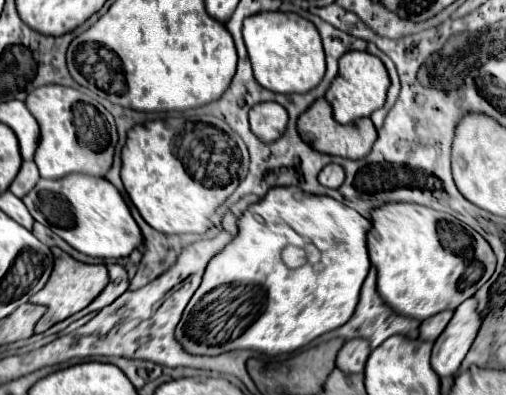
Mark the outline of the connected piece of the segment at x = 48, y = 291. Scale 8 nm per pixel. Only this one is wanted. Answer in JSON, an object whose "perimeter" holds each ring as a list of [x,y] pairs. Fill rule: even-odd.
{"perimeter":[[[53,246],[51,248],[53,252],[53,258],[55,258],[55,266],[53,266],[53,272],[45,284],[45,288],[37,294],[33,294],[29,298],[29,302],[33,304],[43,304],[47,306],[47,312],[45,316],[37,322],[35,326],[35,332],[45,332],[49,330],[53,324],[77,314],[79,310],[83,310],[85,306],[89,306],[99,294],[101,290],[107,286],[109,282],[109,276],[107,276],[107,268],[105,264],[83,264],[83,262],[77,262],[75,258],[71,258],[69,254],[65,254],[61,248]]]}

